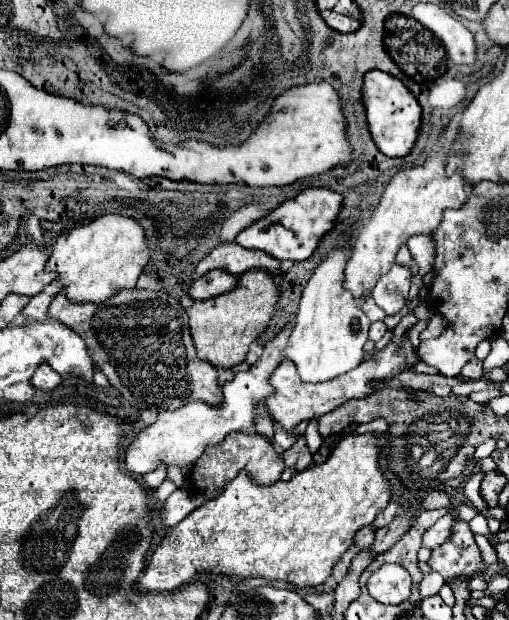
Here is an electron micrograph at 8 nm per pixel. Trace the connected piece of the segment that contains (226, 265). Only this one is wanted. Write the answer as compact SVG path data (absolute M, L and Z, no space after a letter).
M219 244L215 250L211 250L199 264L197 264L197 270L195 274L197 276L203 276L205 272L209 270L215 270L215 268L221 268L221 270L227 270L231 274L243 274L247 270L265 270L269 272L271 276L281 276L283 270L281 270L281 262L261 250L249 250L249 248L243 248L239 244Z

